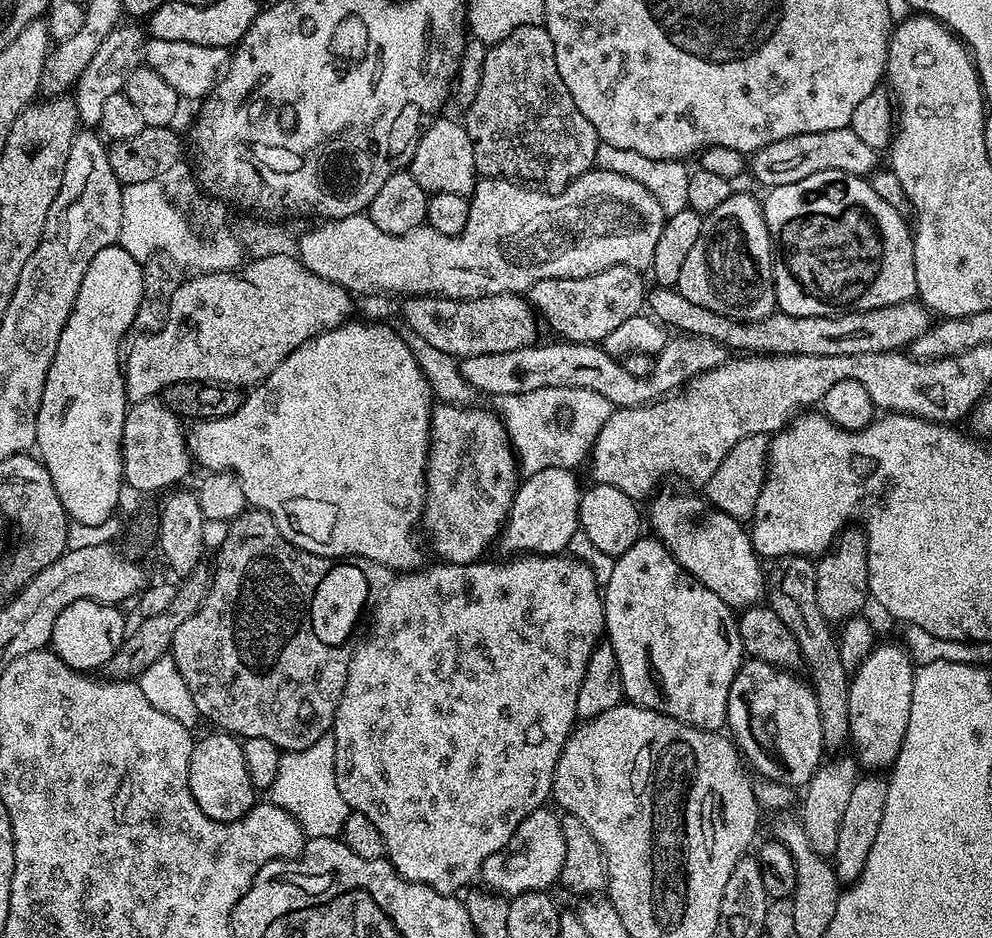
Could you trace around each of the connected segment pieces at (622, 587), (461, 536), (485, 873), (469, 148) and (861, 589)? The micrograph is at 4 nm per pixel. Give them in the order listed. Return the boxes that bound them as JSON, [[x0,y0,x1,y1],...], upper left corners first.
[[602,534,746,732],[422,403,518,564],[478,807,566,898],[410,119,478,197],[815,526,869,622]]

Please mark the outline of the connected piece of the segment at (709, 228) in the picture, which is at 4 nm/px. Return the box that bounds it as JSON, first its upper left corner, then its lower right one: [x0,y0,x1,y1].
[676,190,777,320]

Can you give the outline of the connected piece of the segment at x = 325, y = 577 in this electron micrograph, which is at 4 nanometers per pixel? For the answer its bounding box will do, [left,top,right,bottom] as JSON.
[170,510,394,752]

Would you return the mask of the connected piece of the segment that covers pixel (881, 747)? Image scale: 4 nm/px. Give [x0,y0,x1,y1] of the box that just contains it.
[850,643,916,770]

